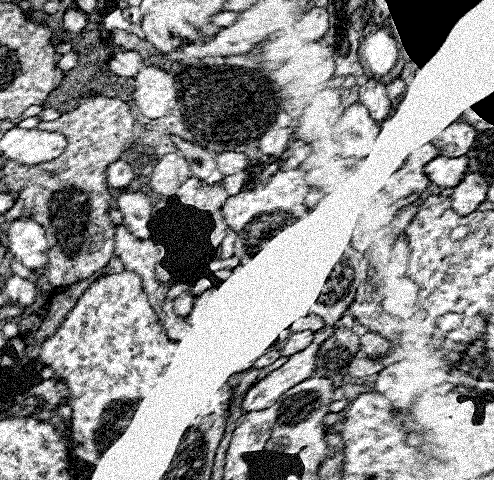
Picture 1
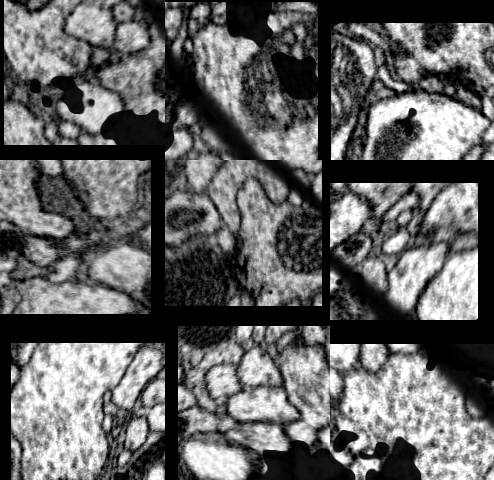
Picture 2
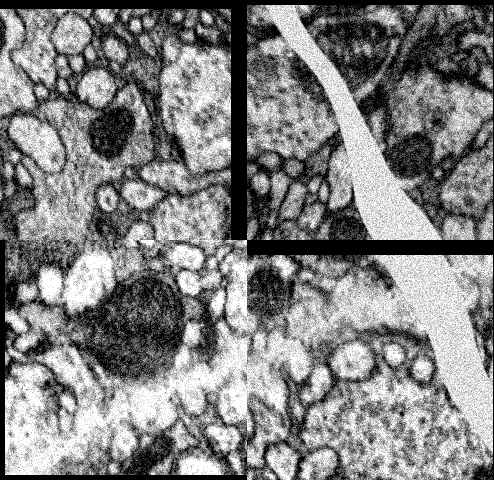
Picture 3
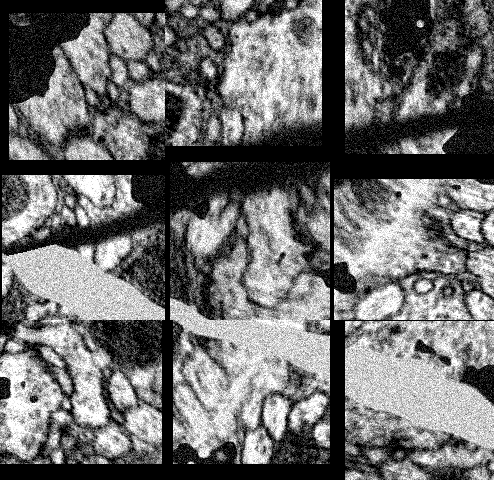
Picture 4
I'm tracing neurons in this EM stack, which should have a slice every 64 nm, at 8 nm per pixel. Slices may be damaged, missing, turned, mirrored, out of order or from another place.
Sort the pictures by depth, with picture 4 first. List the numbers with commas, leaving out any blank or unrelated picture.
4, 3, 1, 2

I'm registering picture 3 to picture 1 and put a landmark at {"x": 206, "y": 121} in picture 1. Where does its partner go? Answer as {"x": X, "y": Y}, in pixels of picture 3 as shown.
{"x": 142, "y": 298}

